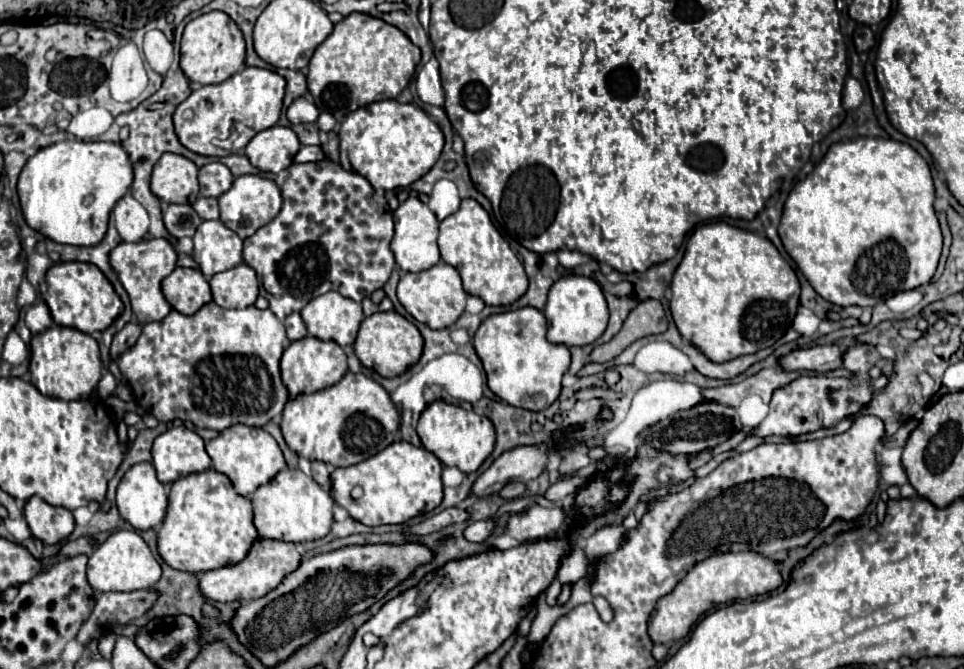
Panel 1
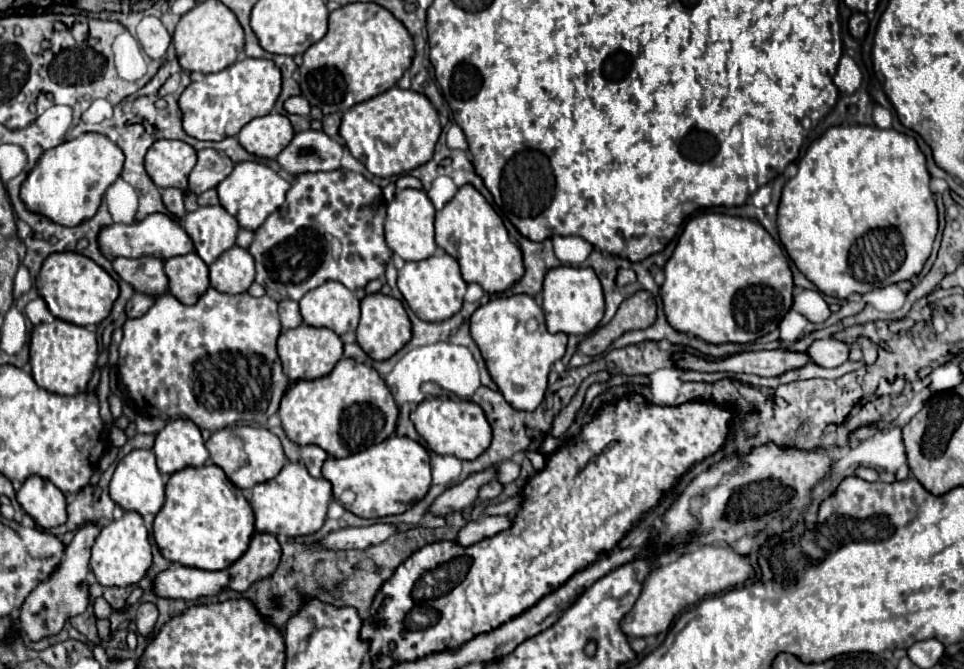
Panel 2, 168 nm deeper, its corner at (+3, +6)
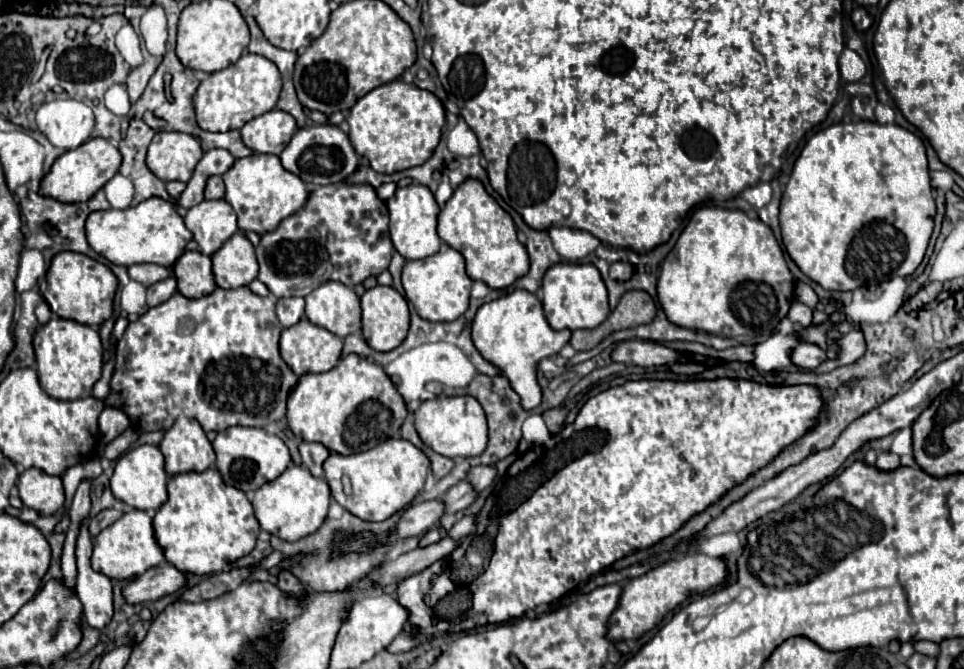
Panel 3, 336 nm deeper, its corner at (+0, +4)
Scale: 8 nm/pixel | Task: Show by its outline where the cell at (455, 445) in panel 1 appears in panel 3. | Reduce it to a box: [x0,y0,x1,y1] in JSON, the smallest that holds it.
[414,395,488,457]

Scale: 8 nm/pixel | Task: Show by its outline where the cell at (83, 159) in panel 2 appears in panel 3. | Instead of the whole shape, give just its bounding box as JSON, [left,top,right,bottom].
[40,137,122,203]

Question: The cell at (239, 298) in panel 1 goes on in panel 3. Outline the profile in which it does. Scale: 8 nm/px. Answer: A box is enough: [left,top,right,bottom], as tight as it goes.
[212,233,258,289]

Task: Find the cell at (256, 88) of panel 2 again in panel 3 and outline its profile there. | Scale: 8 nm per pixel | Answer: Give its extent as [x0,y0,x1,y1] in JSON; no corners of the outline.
[194,53,282,131]

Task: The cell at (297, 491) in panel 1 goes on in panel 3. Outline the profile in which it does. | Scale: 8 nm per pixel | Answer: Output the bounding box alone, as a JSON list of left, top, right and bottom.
[254,465,330,541]

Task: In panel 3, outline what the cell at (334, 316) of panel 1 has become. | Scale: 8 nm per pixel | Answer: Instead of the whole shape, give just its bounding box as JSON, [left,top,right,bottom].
[306,281,360,337]

